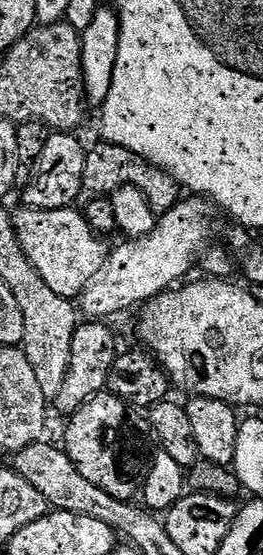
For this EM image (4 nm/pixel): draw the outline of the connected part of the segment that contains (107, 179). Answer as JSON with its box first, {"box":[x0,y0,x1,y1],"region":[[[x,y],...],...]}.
{"box":[83,141,181,216],"region":[[[99,141],[95,148],[87,151],[83,174],[83,195],[91,199],[99,199],[103,194],[103,198],[110,197],[113,192],[122,187],[141,189],[141,193],[145,193],[145,201],[149,201],[156,216],[163,215],[181,201],[179,183],[169,172],[162,171],[157,165],[145,161],[137,153],[125,149],[120,143]]]}

